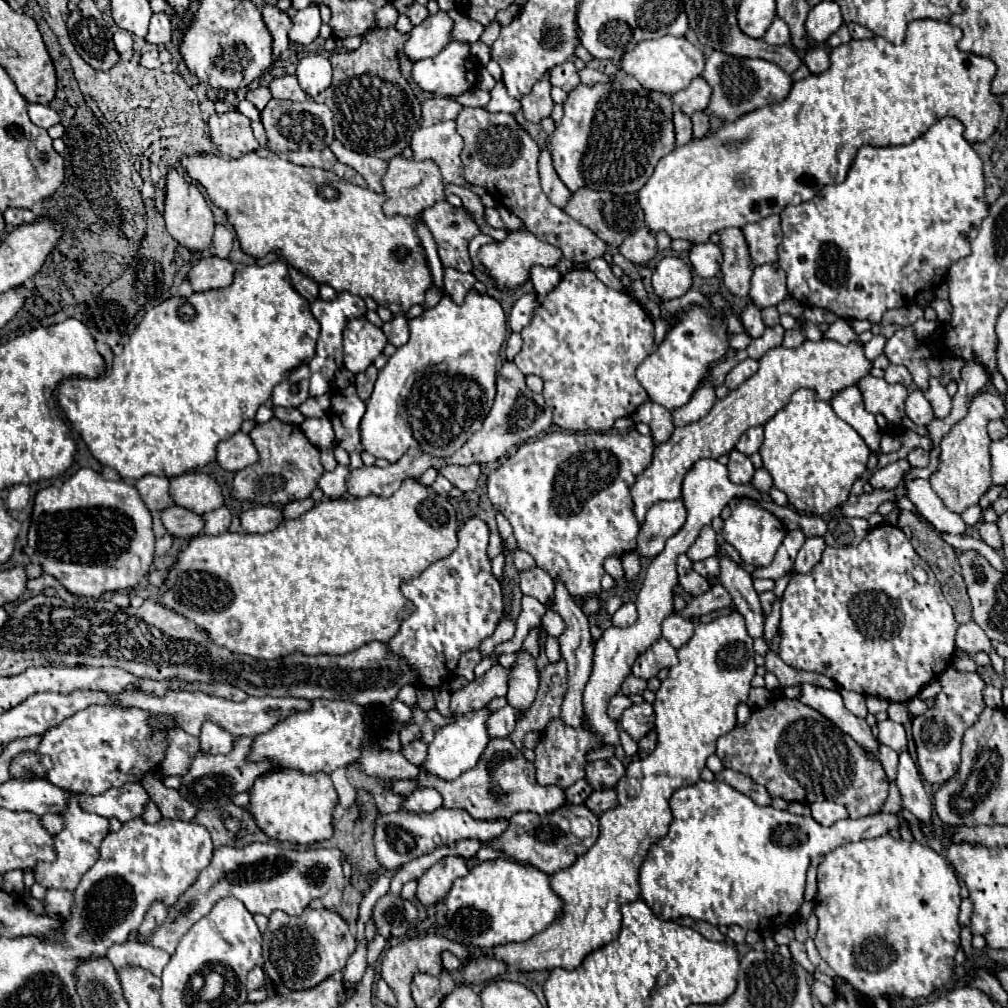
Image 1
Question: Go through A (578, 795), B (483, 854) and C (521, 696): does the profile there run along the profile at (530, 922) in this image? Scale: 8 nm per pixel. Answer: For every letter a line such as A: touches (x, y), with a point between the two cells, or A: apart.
A: apart
B: touches (498, 858)
C: apart

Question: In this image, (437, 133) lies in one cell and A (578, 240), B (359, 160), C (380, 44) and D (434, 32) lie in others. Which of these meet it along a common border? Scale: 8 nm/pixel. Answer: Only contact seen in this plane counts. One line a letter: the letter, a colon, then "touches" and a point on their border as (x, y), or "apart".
A: touches (461, 151)
B: apart
C: touches (412, 134)
D: apart

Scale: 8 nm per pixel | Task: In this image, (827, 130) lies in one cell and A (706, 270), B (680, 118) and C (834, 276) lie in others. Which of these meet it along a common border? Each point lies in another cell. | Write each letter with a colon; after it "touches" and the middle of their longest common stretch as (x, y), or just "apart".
A: touches (700, 242)
B: touches (685, 143)
C: touches (882, 146)

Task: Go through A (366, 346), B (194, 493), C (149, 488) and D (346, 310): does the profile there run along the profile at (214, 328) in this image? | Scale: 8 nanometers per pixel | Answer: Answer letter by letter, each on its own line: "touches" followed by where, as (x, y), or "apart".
A: apart
B: touches (184, 472)
C: touches (152, 474)
D: touches (319, 331)

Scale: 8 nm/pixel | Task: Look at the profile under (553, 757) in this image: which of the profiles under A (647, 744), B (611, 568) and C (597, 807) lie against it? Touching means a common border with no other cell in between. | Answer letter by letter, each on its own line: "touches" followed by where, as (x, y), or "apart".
A: apart
B: apart
C: apart

